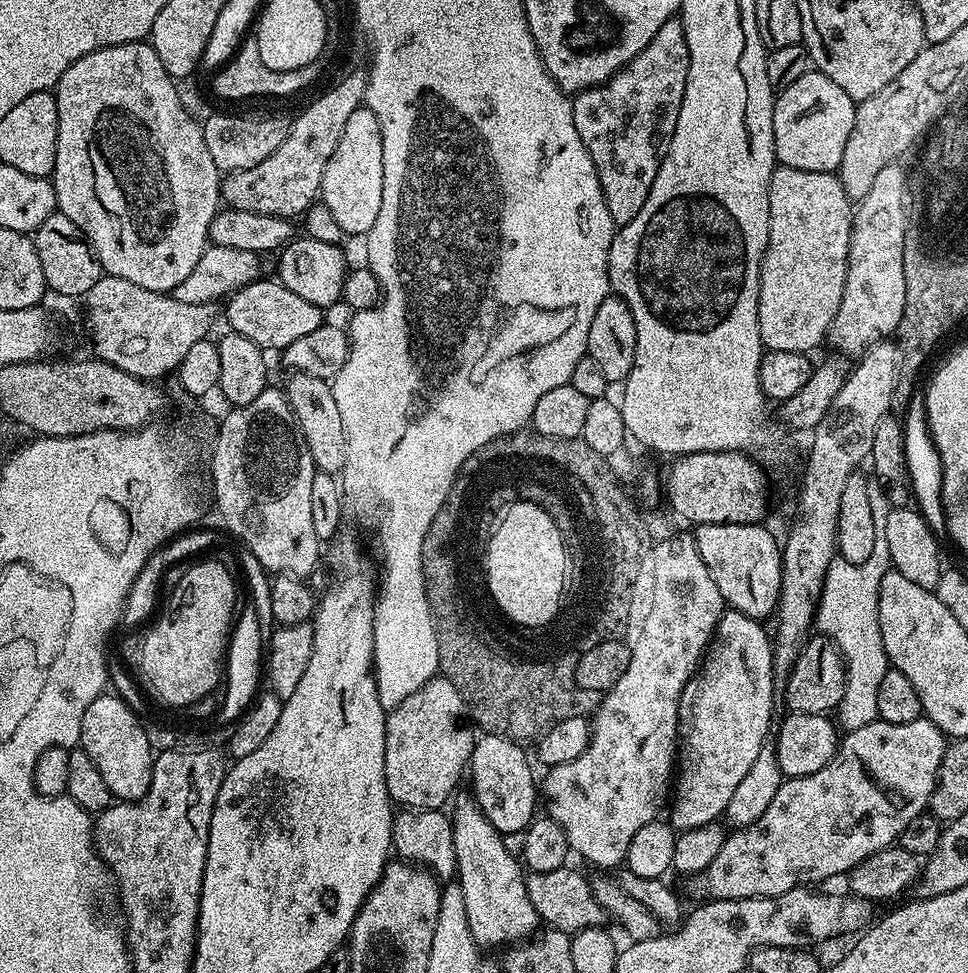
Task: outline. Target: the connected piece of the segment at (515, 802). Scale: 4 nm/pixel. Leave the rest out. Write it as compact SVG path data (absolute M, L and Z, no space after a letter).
M492 734L481 735L472 747L469 763L473 799L503 835L524 831L535 817L536 804L538 806L538 784L534 782L530 762L523 750L519 743Z

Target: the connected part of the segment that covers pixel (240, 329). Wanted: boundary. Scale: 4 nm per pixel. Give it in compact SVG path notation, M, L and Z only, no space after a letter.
M257 278L245 288L240 288L227 297L228 328L242 334L242 338L250 338L250 342L265 350L283 350L290 342L298 342L298 338L311 334L325 323L325 313L314 302L306 302L306 298L298 298L294 290L275 279Z

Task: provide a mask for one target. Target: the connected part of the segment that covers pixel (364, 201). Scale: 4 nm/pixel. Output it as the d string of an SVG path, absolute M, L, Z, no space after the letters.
M361 106L346 118L342 138L338 138L338 146L326 162L319 199L349 237L367 237L370 226L374 226L378 210L382 210L382 126L368 107Z

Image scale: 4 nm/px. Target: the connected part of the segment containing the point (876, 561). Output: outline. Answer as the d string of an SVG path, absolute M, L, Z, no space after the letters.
M877 534L874 554L870 554L866 562L855 564L837 558L826 570L814 628L819 635L835 644L844 659L846 686L838 709L838 724L845 733L858 730L858 726L866 726L878 718L878 685L882 678L886 678L890 667L878 622L878 590L882 586L882 578L891 568L890 546L886 546L886 538L882 534Z

